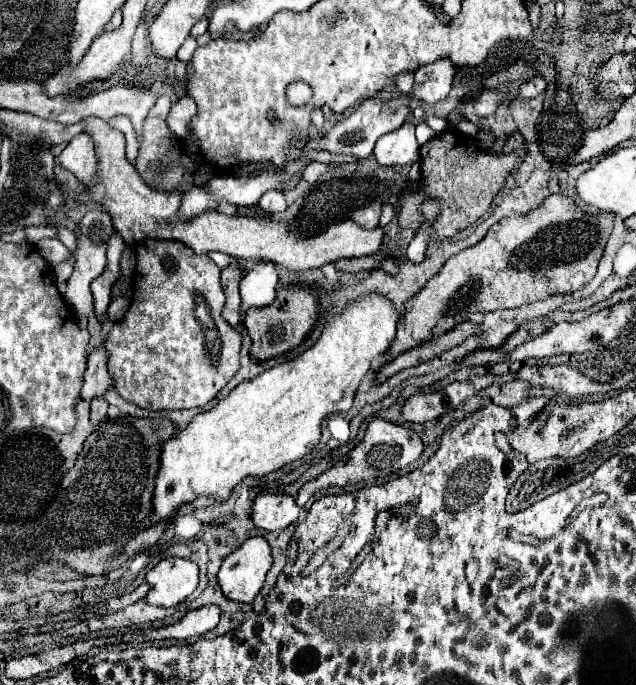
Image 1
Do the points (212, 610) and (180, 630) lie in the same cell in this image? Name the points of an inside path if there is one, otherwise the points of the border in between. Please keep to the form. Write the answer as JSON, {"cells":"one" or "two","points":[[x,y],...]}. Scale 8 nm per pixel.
{"cells":"one","points":[[207,620]]}

